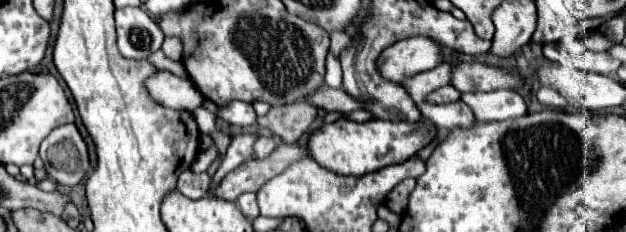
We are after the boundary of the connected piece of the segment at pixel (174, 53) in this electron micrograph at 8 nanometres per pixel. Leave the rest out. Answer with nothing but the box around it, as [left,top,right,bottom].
[161,37,183,61]

